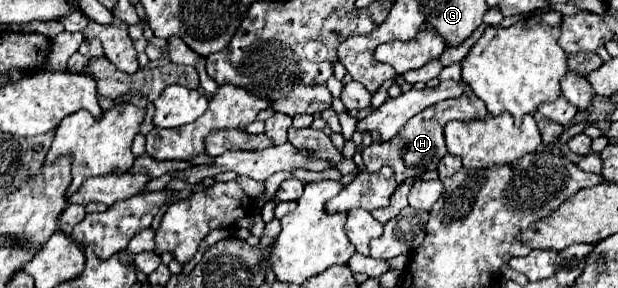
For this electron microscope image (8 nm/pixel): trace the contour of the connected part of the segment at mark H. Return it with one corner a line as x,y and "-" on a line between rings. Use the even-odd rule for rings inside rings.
462,94
460,98
450,98
444,102
438,102
426,110
422,110
420,114
416,114
414,118
410,118
406,122
406,126
388,142
378,142
378,144
370,144
362,150
362,160
368,172
376,172
382,166
390,166
394,170
394,178
398,184
402,184
408,178
416,178
424,172
436,170
438,162
444,158
446,154
446,146
444,146
444,126
450,120
469,121
473,119
483,119
488,112
484,102
480,102
476,96
466,98
466,94

